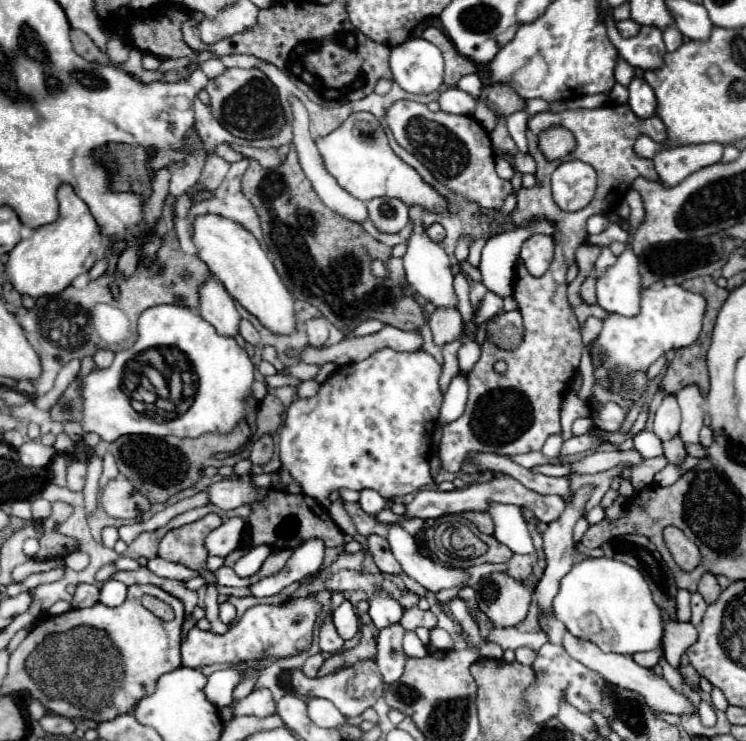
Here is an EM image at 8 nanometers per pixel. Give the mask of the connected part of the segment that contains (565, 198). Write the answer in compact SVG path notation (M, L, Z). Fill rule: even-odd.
M567 161L555 169L551 183L555 203L565 211L579 211L595 193L595 169L583 161Z

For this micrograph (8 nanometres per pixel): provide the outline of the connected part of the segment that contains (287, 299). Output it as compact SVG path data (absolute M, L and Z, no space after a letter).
M203 215L195 219L193 243L197 247L199 259L207 263L211 273L225 285L229 295L251 315L255 315L265 329L275 335L291 335L297 331L299 319L293 309L295 299L283 285L281 277L275 273L267 253L247 229L219 215Z

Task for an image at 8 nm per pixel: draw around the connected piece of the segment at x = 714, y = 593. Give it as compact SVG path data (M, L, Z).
M703 575L701 581L699 581L699 593L703 595L703 599L711 605L719 599L721 595L721 587L717 583L717 577L715 575Z

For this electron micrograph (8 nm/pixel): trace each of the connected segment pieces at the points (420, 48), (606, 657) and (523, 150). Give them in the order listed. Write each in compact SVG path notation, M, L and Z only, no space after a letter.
M409 37L401 45L391 47L391 57L389 57L389 67L393 73L393 81L409 91L409 93L431 93L437 91L439 85L443 83L443 57L435 45L421 37Z
M565 633L565 639L563 639L563 647L565 651L575 657L577 661L581 661L585 667L601 673L609 683L621 687L621 689L627 689L627 691L635 691L639 693L645 703L653 709L653 711L659 711L659 713L671 713L671 715L693 715L695 713L695 705L689 701L689 697L681 691L675 691L663 677L655 675L651 669L645 669L641 665L637 665L629 655L617 655L617 653L603 653L597 645L591 645L589 641L583 641L583 639L577 639L573 637L571 633Z
M521 109L521 111L517 111L517 113L513 113L513 115L507 117L507 129L509 129L509 133L511 133L511 137L513 137L515 145L517 145L517 151L521 155L529 155L527 139L525 139L527 119L529 119L529 115L527 115L525 109Z

